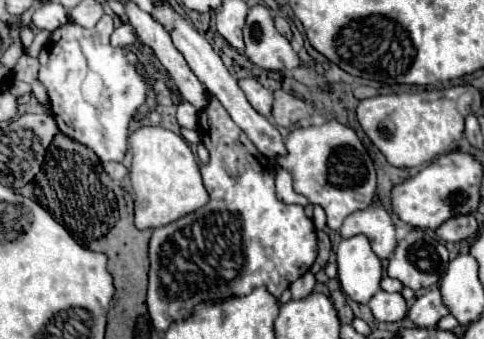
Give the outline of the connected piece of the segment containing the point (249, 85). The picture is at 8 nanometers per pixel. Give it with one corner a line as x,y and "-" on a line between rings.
241,78
239,88
245,92
249,104
263,116
269,116
271,104
273,104
273,94
265,86
261,86
259,80
255,78

